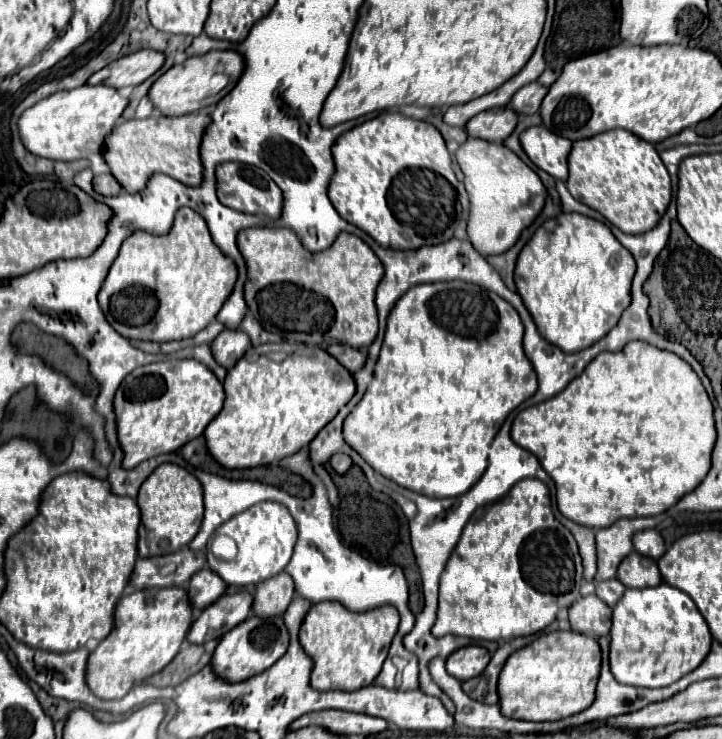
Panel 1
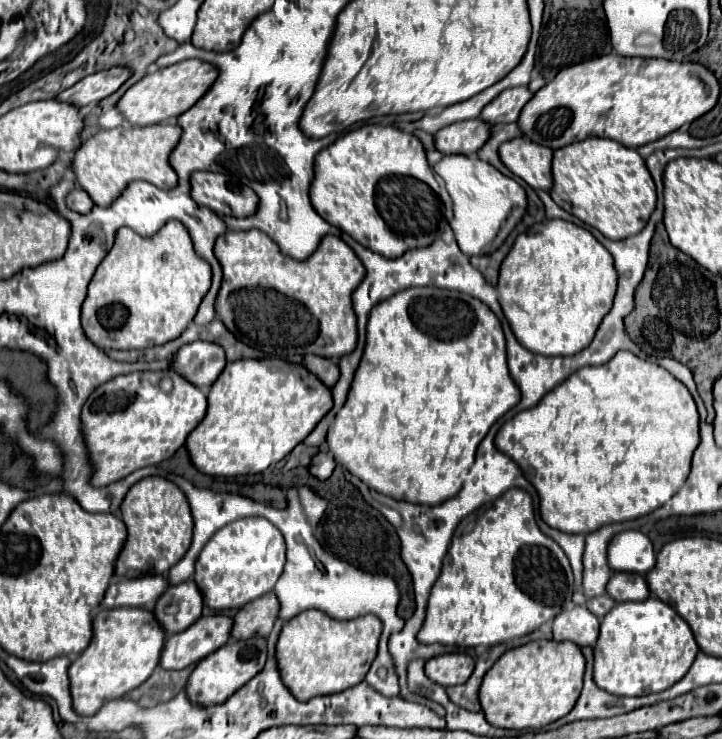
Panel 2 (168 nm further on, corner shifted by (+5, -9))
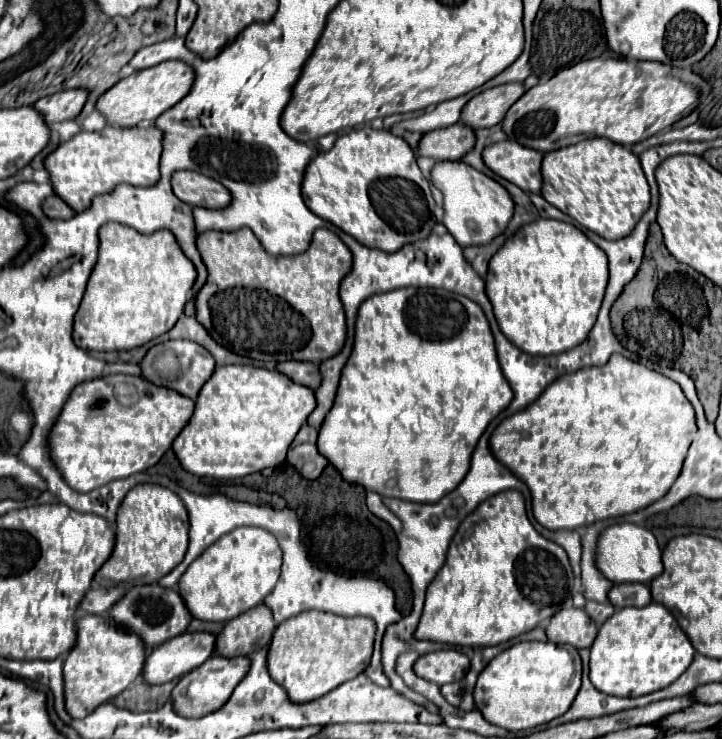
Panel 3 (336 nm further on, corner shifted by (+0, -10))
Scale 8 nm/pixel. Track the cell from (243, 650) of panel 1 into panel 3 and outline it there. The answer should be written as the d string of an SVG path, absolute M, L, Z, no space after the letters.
M211 656L207 662L203 662L199 668L187 672L177 686L171 692L171 702L173 710L183 716L183 718L201 718L209 712L215 712L219 706L223 706L233 688L241 682L241 678L247 674L249 668L249 658L221 658L221 656Z

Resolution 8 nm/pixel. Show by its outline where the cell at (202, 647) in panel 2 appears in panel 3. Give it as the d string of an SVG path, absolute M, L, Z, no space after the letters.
M207 632L179 634L147 654L141 678L147 684L165 684L181 678L213 656L215 636Z

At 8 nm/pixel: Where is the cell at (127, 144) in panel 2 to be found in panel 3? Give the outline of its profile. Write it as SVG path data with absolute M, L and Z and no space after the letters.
M105 126L99 132L81 130L67 142L61 142L45 160L43 166L49 172L53 192L75 212L87 208L87 200L111 192L117 184L151 186L159 180L159 156L161 156L161 132L151 128L115 128Z

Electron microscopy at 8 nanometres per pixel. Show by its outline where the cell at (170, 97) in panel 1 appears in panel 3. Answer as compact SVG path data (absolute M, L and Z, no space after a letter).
M169 60L145 70L137 70L131 76L121 78L119 84L101 94L95 102L95 110L103 114L109 126L137 126L137 122L141 120L153 122L159 114L163 114L189 92L193 76L193 70L179 60Z

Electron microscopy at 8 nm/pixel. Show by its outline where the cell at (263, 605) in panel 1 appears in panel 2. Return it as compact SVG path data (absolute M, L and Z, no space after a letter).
M272 591L250 601L234 615L232 637L234 639L248 639L252 635L268 637L274 627L274 621L278 619L278 611L280 603Z

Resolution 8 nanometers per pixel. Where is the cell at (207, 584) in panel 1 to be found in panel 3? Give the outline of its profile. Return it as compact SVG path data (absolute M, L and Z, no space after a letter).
M145 584L145 586L133 586L129 588L121 600L117 600L111 610L109 616L125 630L137 634L145 648L151 650L157 644L163 644L179 634L185 632L187 624L191 622L191 614L187 612L181 596L177 590L169 590L169 588L161 588L159 584Z

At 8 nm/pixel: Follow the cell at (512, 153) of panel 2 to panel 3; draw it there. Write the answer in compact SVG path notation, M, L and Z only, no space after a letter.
M509 140L491 144L483 150L483 162L487 164L487 168L491 168L497 176L513 182L525 192L541 190L541 160L541 152L531 152L529 148L523 148L521 144Z

